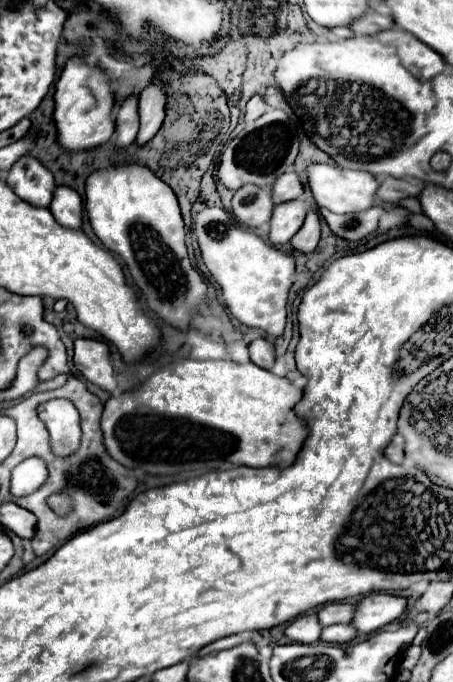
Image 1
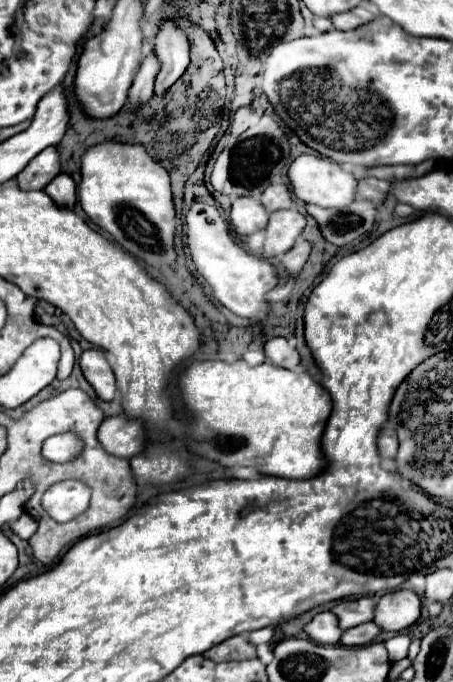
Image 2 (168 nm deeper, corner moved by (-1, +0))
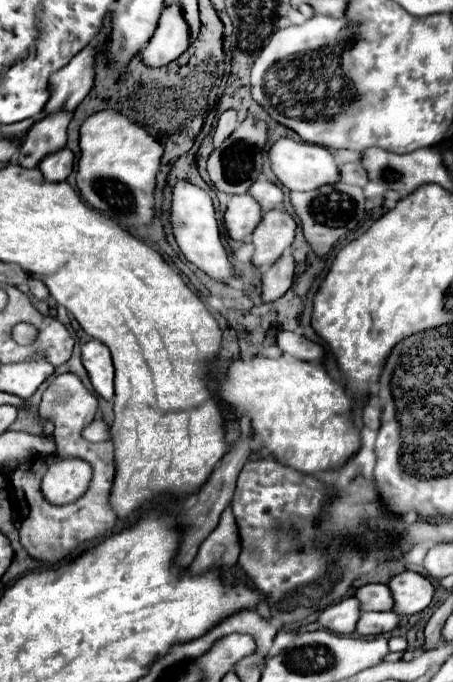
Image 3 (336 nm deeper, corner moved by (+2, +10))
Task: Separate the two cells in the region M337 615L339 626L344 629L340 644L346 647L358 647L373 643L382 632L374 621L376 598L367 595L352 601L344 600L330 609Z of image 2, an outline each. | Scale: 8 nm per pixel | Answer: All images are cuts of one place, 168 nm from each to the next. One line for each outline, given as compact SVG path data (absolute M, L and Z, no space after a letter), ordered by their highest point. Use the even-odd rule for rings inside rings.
M367 595L352 601L343 599L330 611L337 615L340 627L344 630L352 629L362 623L373 621L376 611L376 598L374 595Z
M374 621L362 623L352 629L344 630L340 644L346 645L346 647L367 645L373 643L381 632L381 627L378 627Z

